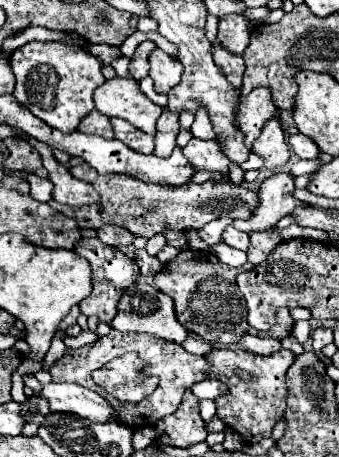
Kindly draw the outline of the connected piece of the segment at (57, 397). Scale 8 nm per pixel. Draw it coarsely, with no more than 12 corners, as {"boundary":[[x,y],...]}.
{"boundary":[[45,384],[51,412],[119,422],[103,396],[79,384]]}

